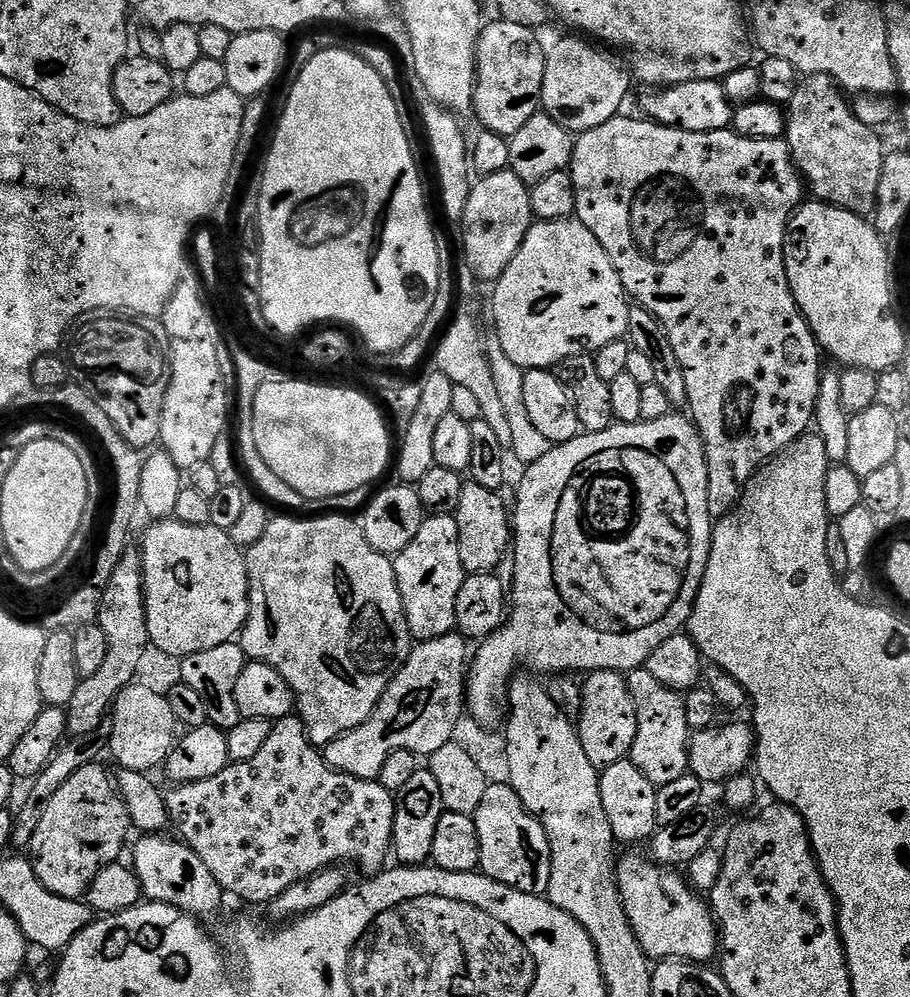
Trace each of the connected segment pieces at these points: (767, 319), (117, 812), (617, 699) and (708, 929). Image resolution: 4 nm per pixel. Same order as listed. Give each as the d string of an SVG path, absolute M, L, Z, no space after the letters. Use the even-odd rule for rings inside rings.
M621 114L610 122L602 122L589 132L581 132L575 137L572 146L570 171L576 195L575 219L581 220L598 238L602 250L610 258L624 291L639 307L652 315L665 330L666 337L674 348L675 357L682 366L686 378L687 411L690 419L700 431L704 443L704 457L708 467L708 493L706 506L713 521L718 521L732 511L740 501L744 485L784 448L805 435L813 427L816 418L816 403L819 400L822 349L817 344L800 307L794 302L794 294L788 285L788 275L784 265L784 250L789 223L806 196L806 181L800 175L795 160L792 159L787 143L783 139L755 140L740 136L735 130L723 128L713 132L691 132L681 128L668 128L655 120L639 118L631 120Z
M100 762L82 766L62 782L60 789L46 802L38 830L30 845L32 869L46 890L67 900L79 900L87 893L97 874L107 864L121 859L124 839L130 833L128 807L120 797L117 781Z
M594 672L584 681L584 701L578 717L582 750L597 770L629 759L638 734L638 714L630 698L627 679L619 672Z
M636 850L629 856L621 855L616 866L616 885L620 887L620 901L626 910L626 918L642 946L642 950L653 961L663 962L665 960L683 960L701 966L707 965L708 960L715 961L718 949L721 947L720 934L716 917L707 899L704 900L679 876L679 871L663 864L657 864L655 859L647 855L639 856Z

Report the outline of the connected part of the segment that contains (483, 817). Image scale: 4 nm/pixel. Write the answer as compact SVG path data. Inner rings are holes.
M487 785L474 819L480 843L479 871L519 892L544 896L550 886L550 842L546 830L529 814L512 785Z

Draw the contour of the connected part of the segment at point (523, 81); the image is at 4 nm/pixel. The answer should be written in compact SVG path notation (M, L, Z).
M503 18L485 23L477 44L477 82L474 97L474 113L476 112L477 118L480 119L481 129L511 138L518 134L518 130L522 130L522 126L526 126L526 122L530 122L530 118L536 116L544 64L542 50L540 52L538 47L532 47L538 40L534 34L537 33L531 27L514 24Z

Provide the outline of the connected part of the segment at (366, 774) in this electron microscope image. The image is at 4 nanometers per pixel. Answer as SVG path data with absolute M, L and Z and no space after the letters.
M449 634L417 643L406 662L394 674L394 678L386 686L378 706L354 730L342 734L334 742L323 745L322 755L326 763L336 772L345 772L359 780L379 781L382 765L390 758L394 750L410 750L417 758L429 758L442 746L452 742L454 728L460 716L466 712L466 673L470 667L470 644L459 634Z

